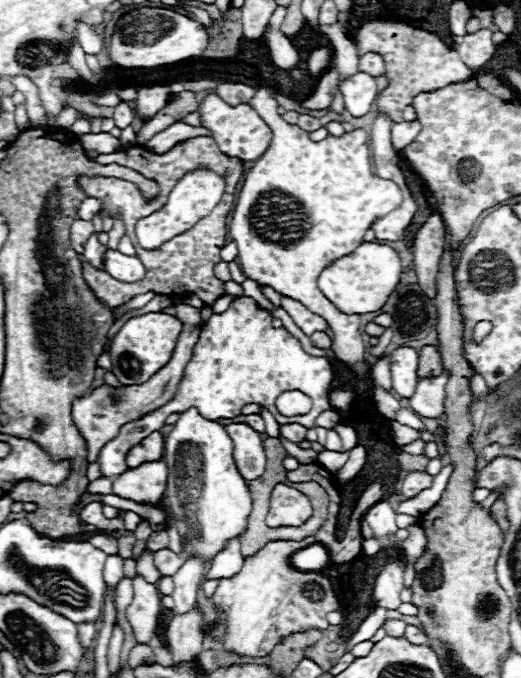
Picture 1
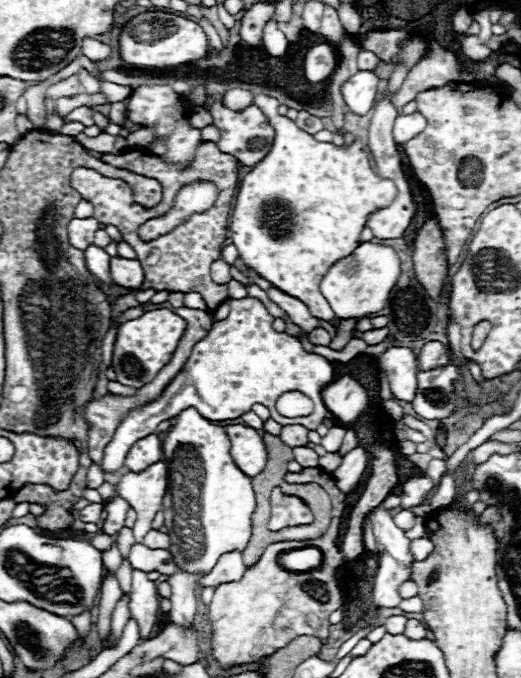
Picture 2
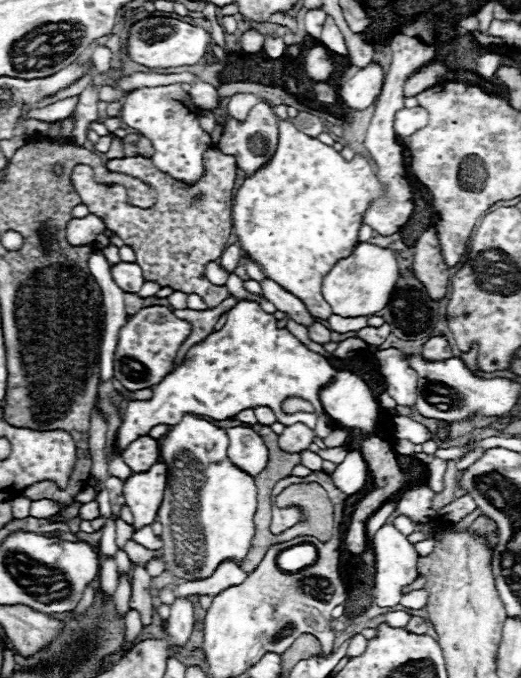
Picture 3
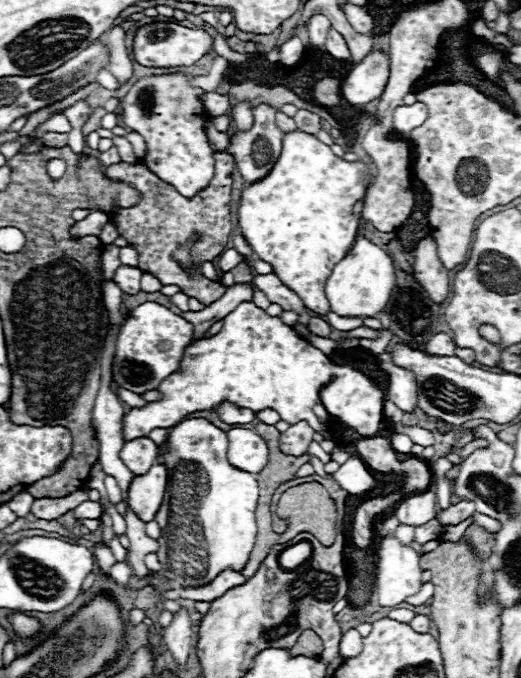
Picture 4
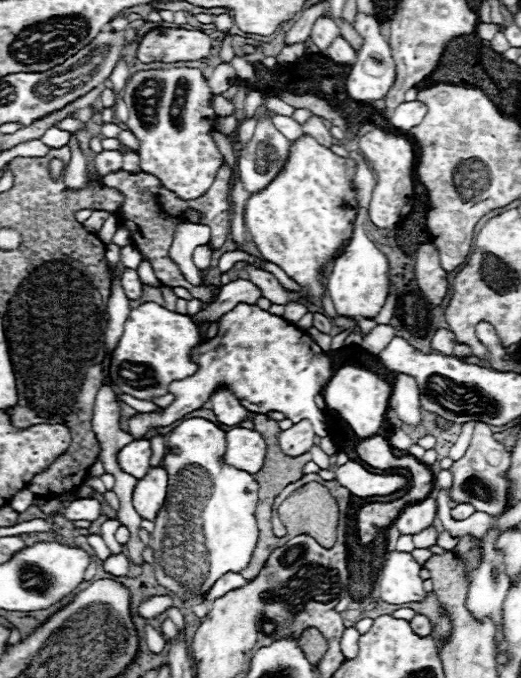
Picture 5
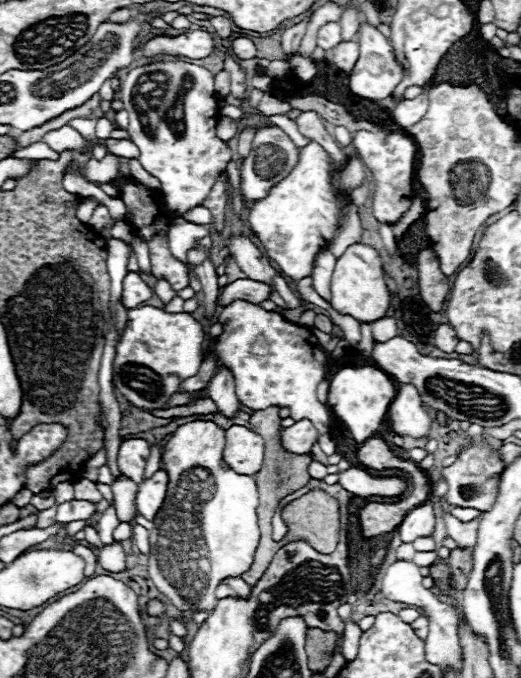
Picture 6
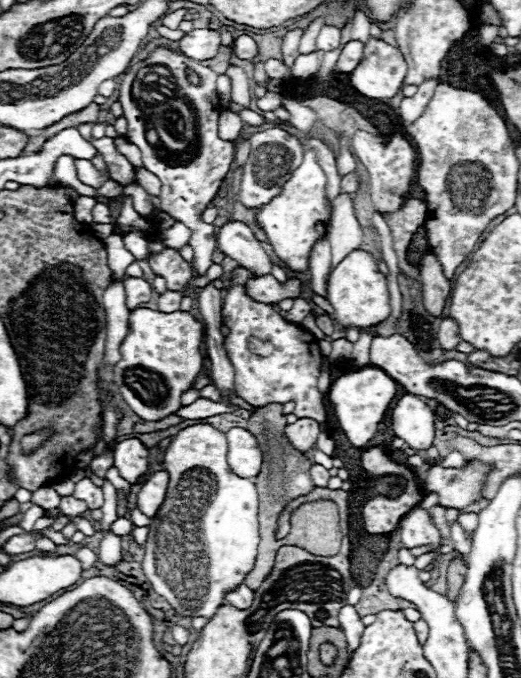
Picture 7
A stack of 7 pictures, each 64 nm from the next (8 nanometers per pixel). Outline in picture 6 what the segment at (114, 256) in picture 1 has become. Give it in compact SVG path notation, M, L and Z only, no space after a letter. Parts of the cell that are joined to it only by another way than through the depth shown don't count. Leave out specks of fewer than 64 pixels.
M128 272L124 278L124 288L122 288L122 298L126 308L136 308L138 304L146 302L152 298L150 286L140 278L136 272Z

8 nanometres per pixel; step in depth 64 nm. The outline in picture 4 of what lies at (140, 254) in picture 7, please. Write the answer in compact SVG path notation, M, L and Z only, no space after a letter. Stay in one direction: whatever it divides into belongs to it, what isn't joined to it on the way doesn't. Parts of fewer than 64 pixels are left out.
M142 272L142 290L146 290L146 292L156 292L156 290L162 290L162 282L156 278L156 276L152 276L150 272Z

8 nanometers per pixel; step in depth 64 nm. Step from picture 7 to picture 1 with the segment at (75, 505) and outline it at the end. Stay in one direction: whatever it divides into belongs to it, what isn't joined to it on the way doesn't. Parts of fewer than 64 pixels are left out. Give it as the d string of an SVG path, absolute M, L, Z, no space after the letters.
M90 502L78 512L78 518L86 524L94 524L98 530L104 530L108 526L108 518L102 514L102 508L104 506L100 502Z

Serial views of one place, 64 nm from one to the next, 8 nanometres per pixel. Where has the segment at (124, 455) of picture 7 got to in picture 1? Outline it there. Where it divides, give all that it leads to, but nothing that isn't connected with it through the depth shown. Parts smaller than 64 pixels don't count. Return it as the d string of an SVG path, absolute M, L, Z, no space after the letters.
M152 432L150 436L146 436L140 444L136 444L128 452L126 464L128 464L128 468L138 468L144 462L160 460L162 454L164 454L164 436L160 432Z

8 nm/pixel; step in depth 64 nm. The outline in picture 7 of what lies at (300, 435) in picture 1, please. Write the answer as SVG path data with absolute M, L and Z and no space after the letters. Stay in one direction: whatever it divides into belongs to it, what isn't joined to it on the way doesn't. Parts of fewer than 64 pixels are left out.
M300 418L294 424L288 424L284 432L294 448L298 448L300 452L306 452L306 450L314 448L314 444L320 436L320 426L312 418Z

